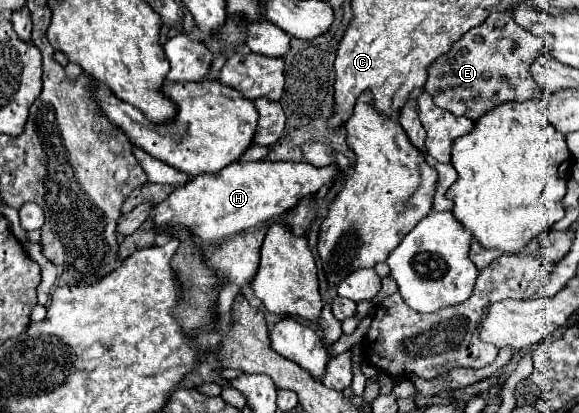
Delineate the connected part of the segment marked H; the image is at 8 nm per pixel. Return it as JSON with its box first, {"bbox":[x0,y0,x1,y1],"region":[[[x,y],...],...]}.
{"bbox":[154,162,342,240],"region":[[[234,162],[218,174],[202,174],[188,184],[176,188],[164,202],[154,208],[154,224],[186,226],[192,236],[204,236],[206,240],[220,240],[258,224],[276,220],[284,212],[292,210],[302,198],[314,196],[320,188],[332,188],[342,176],[336,164],[316,168],[308,162]]]}

